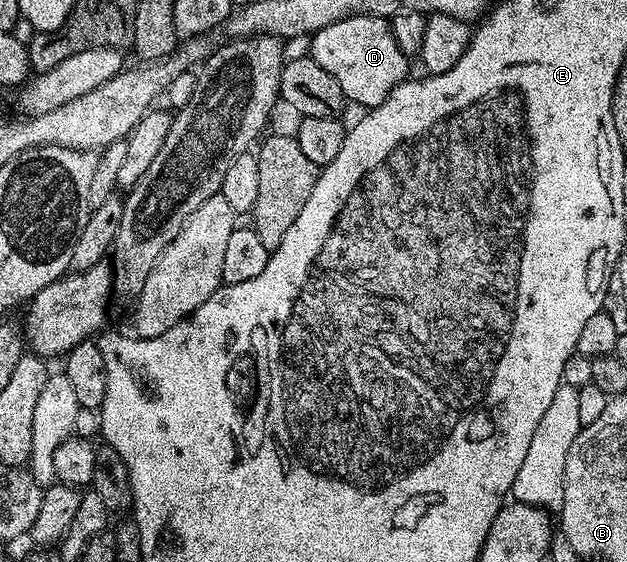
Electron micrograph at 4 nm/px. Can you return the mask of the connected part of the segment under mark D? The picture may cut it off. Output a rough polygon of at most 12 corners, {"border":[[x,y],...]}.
{"border":[[387,18],[311,35],[310,56],[349,103],[382,104],[409,77]]}

